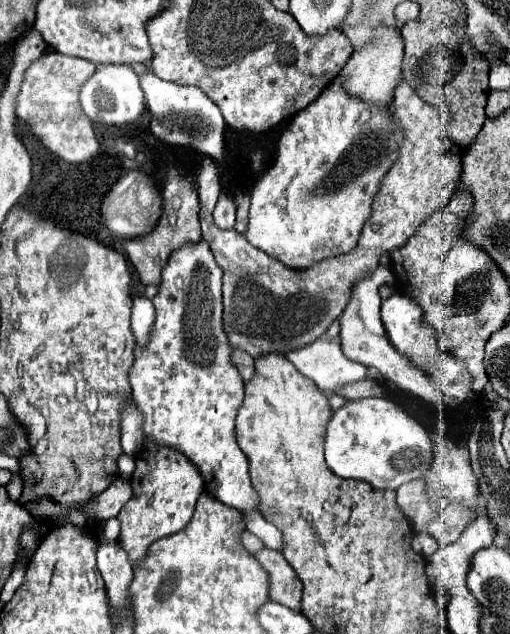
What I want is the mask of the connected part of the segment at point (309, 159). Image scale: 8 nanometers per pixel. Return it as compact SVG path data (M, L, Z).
M336 78L334 82L330 82L324 92L312 102L308 104L302 112L298 112L292 122L288 124L288 128L282 132L280 140L278 140L278 148L276 148L276 160L272 164L272 168L254 184L254 190L252 190L252 200L250 200L250 222L248 222L248 230L246 230L246 238L252 246L260 248L262 252L266 252L268 256L276 258L278 262L286 264L288 268L310 268L312 264L318 264L326 258L332 258L332 256L340 256L340 254L346 254L350 250L356 248L358 244L358 238L360 238L360 232L362 232L362 226L364 222L370 218L372 214L372 202L376 198L376 194L380 192L380 184L382 184L382 178L386 176L386 172L392 168L392 164L396 162L398 158L398 150L400 150L400 144L404 142L404 132L402 132L402 124L396 120L392 108L380 108L378 104L372 104L368 100L362 100L360 96L354 96L350 94L348 90L344 90L344 84L340 84L342 80Z

